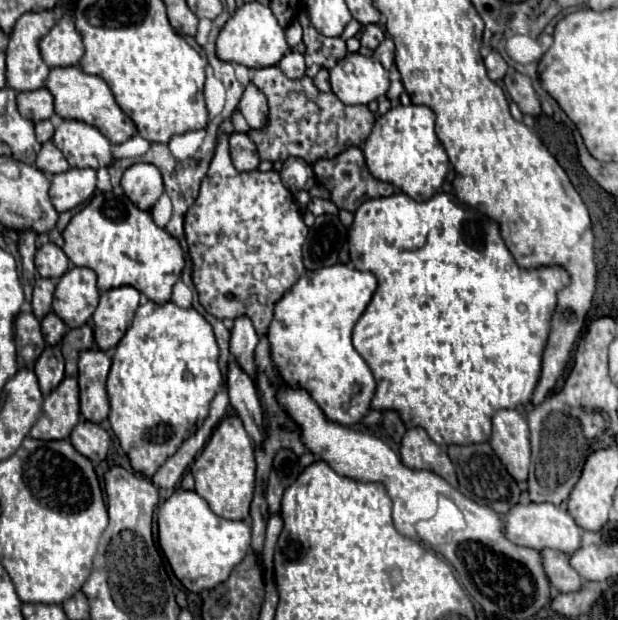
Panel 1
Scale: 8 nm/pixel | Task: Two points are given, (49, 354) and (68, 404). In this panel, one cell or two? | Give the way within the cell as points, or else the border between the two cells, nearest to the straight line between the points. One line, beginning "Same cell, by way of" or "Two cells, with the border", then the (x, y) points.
Two cells, with the border (44, 398), (46, 398), (63, 381), (63, 378), (65, 376)

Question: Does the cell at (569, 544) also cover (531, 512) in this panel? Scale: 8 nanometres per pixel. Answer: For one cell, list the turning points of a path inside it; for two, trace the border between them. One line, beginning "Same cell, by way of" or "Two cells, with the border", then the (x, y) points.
Same cell, by way of (548, 529)

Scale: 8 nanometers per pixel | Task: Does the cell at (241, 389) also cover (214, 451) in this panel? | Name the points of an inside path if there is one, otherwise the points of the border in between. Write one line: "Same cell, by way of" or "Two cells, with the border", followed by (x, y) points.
Two cells, with the border (236, 414), (239, 420), (242, 420), (248, 435), (254, 440), (255, 444)

